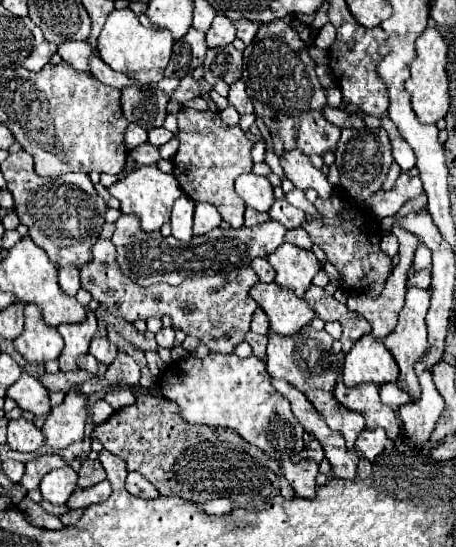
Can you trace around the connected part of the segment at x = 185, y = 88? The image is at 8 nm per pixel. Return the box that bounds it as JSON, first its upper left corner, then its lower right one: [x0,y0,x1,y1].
[171,72,205,103]

